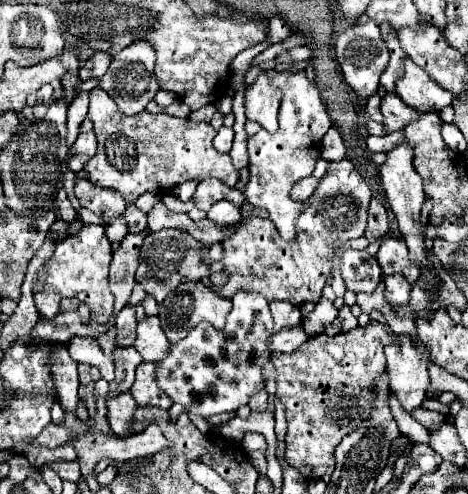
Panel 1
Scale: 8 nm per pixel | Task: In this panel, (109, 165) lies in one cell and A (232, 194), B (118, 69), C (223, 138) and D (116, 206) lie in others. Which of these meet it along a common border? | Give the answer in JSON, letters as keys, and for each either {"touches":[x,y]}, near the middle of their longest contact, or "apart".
{"A":{"touches":[219,180]},"B":{"touches":[116,103]},"C":{"touches":[215,147]},"D":{"touches":[108,188]}}

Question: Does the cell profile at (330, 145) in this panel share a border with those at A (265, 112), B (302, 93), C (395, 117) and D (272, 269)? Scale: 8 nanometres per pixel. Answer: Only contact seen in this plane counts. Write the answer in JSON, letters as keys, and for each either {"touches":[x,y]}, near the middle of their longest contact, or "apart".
{"A":"apart","B":{"touches":[322,140]},"C":"apart","D":{"touches":[337,160]}}

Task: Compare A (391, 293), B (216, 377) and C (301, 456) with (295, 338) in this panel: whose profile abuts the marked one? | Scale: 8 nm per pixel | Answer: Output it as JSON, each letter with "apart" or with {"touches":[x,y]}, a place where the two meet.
{"A":"apart","B":{"touches":[270,344]},"C":{"touches":[293,351]}}

